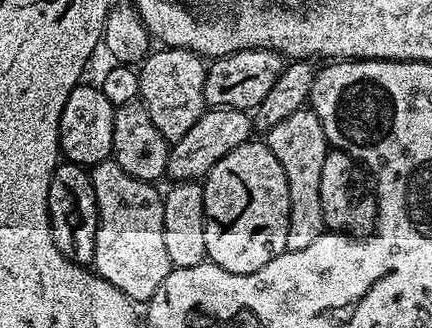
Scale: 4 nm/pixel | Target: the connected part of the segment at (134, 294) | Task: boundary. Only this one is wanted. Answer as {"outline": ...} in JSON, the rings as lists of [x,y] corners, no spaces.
{"outline":[[[112,159],[92,166],[91,176],[97,200],[97,234],[92,268],[97,276],[119,287],[130,301],[147,303],[173,268],[171,259],[167,259],[163,240],[165,203],[162,190],[157,190],[156,184],[127,175],[123,167]]]}

